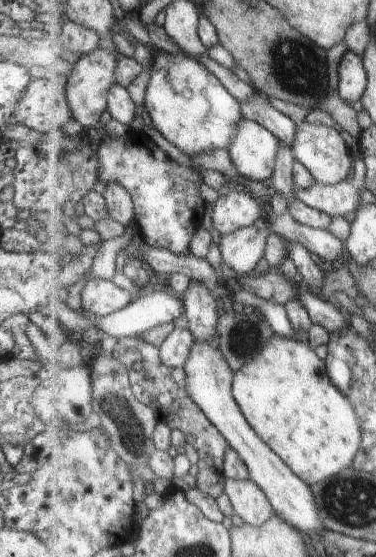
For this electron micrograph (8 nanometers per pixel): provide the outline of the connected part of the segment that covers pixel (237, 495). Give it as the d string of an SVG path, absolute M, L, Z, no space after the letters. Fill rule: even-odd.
M229 478L226 492L246 523L260 526L278 515L270 495L252 479Z

